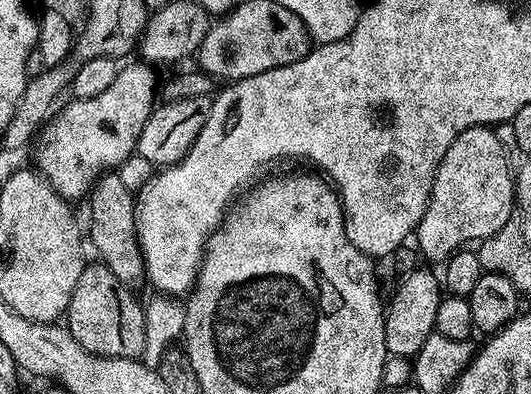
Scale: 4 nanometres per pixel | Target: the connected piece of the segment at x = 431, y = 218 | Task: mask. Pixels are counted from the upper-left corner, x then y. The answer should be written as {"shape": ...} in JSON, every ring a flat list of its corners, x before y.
{"shape":[[476,125,463,131,447,147,447,155,439,163,439,171,435,175,433,193,427,203,427,211,417,224,415,242,421,253,429,261,444,263,450,255,470,243,480,243,486,237,495,235,504,225,510,224,515,217,515,173,509,170,509,157,505,154,505,145,496,137,492,128]]}

